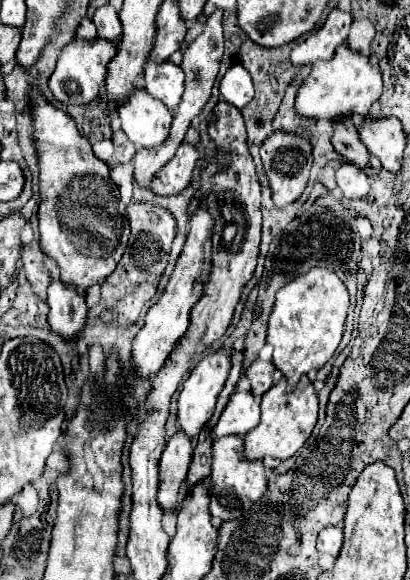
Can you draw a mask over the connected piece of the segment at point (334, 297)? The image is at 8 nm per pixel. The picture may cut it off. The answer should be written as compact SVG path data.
M313 268L313 272L307 272L305 276L297 276L295 280L291 280L291 284L283 286L277 292L277 300L275 300L273 312L269 316L269 326L267 326L267 344L273 346L275 368L281 370L283 376L287 378L287 392L295 390L303 374L307 374L309 370L319 370L333 356L345 330L347 306L349 306L347 288L329 268Z

